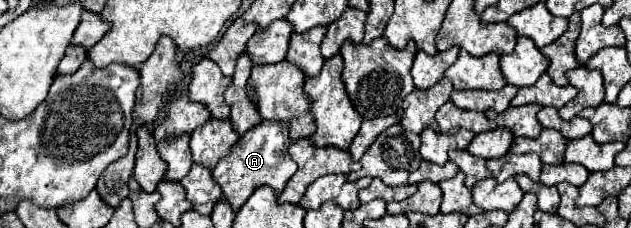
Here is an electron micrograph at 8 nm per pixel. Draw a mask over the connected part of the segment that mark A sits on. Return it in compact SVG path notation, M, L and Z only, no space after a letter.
M262 120L258 126L248 130L248 134L244 134L236 142L236 146L230 150L226 158L218 162L218 166L212 170L212 176L216 184L220 184L222 194L230 202L234 212L238 212L244 206L244 202L252 196L252 192L258 186L270 186L274 192L284 190L286 182L292 178L292 174L298 168L296 162L286 152L288 142L292 140L288 136L288 126L284 126L284 122Z

